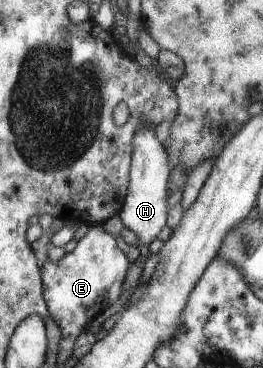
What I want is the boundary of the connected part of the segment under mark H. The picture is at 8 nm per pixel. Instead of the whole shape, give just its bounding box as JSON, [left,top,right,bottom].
[117,122,171,245]

